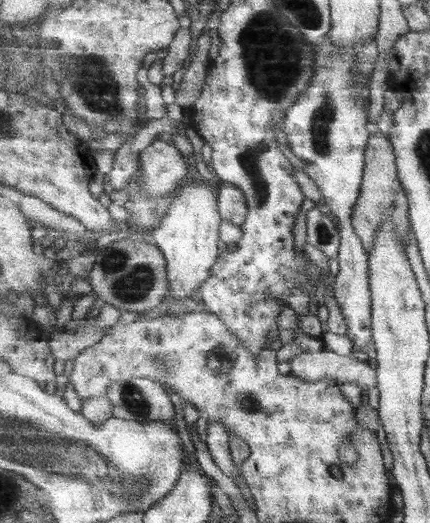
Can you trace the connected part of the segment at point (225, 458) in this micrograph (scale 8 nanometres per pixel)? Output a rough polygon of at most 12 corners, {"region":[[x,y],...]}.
{"region":[[207,423],[206,444],[219,470],[240,477],[229,450],[225,424]]}

